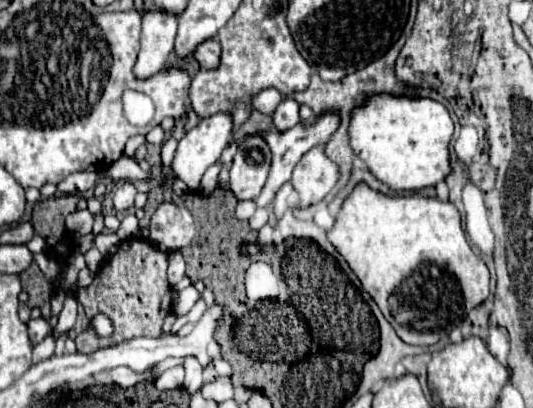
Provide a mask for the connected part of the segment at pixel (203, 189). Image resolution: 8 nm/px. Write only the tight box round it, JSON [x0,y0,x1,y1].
[200,163,222,197]

